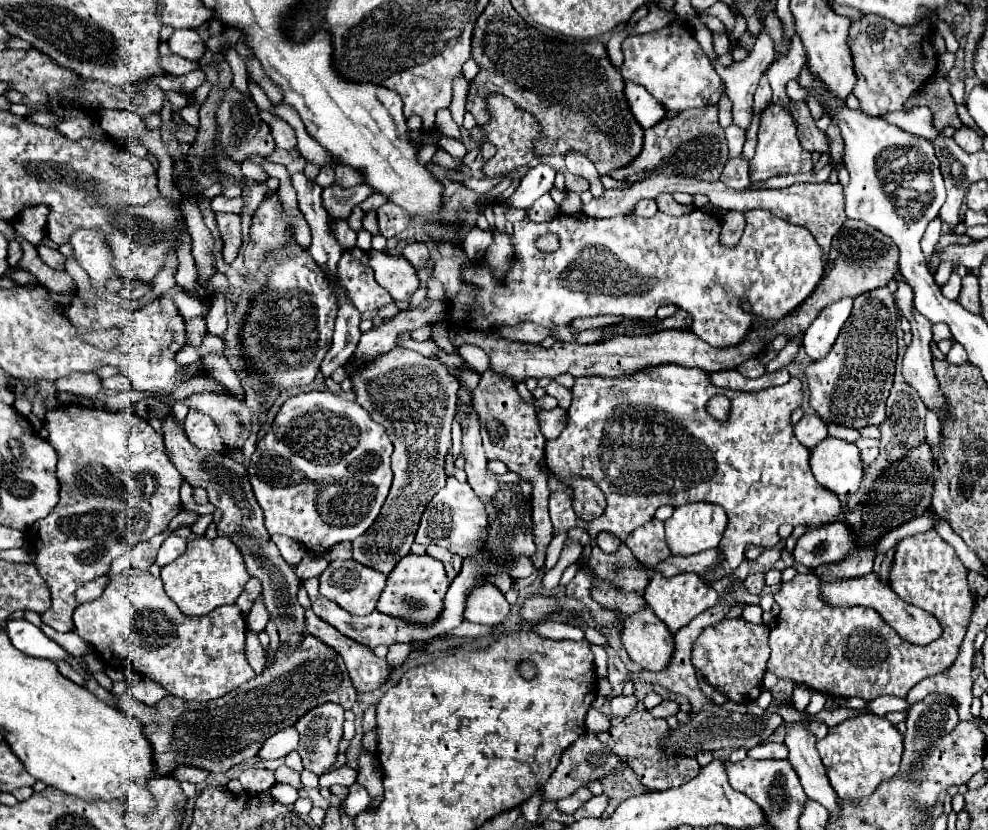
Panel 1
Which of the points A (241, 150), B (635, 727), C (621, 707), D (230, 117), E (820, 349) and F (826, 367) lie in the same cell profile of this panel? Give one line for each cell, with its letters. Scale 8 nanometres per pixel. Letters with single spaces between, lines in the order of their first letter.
A D
B
C
E
F

